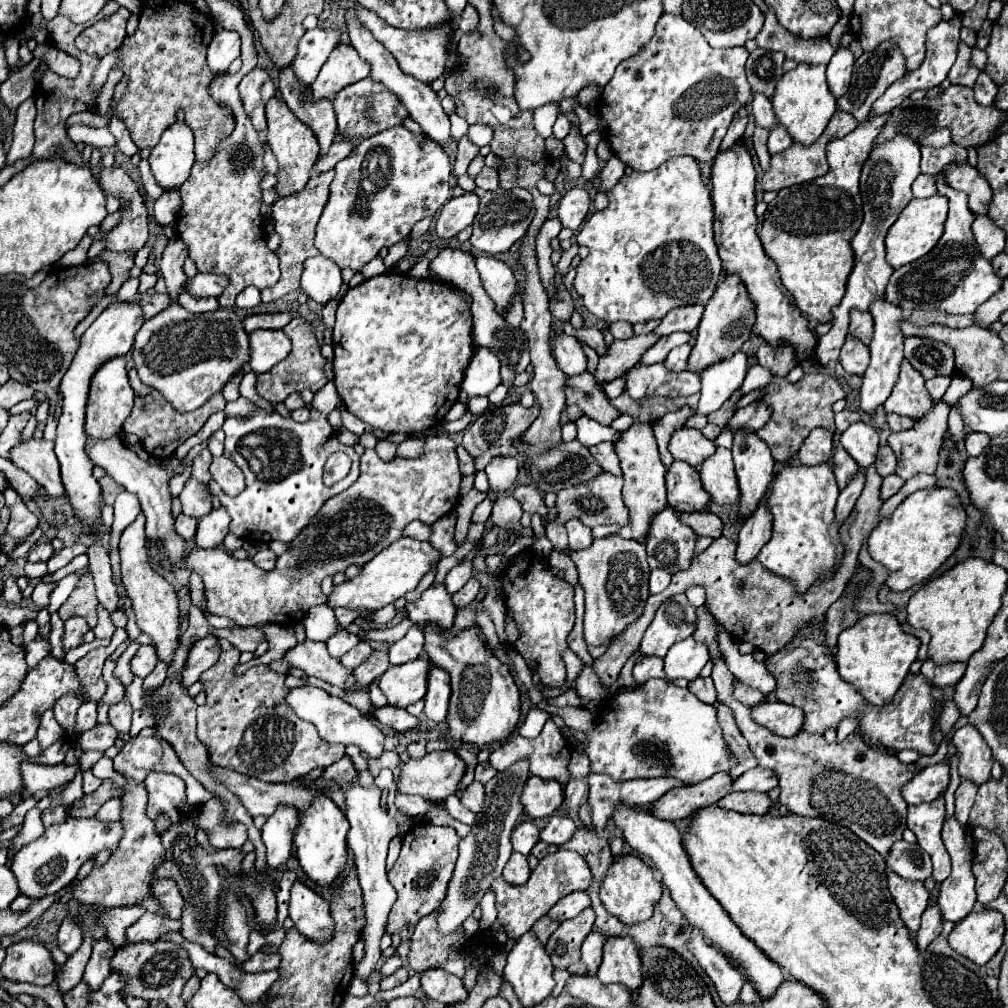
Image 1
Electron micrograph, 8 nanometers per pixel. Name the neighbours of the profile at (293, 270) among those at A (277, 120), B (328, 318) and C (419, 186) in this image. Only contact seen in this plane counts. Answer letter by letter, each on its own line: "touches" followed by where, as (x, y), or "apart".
A: touches (298, 191)
B: apart
C: touches (322, 213)

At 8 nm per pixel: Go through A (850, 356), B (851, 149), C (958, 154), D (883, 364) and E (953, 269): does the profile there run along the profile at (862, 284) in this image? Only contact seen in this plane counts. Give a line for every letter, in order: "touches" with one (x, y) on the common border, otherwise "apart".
A: touches (841, 346)
B: touches (854, 233)
C: touches (919, 159)
D: touches (874, 301)
E: touches (886, 283)

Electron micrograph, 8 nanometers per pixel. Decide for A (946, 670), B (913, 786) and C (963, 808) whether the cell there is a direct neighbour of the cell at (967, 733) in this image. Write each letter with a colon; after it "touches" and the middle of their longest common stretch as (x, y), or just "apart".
A: apart
B: touches (954, 746)
C: touches (970, 781)

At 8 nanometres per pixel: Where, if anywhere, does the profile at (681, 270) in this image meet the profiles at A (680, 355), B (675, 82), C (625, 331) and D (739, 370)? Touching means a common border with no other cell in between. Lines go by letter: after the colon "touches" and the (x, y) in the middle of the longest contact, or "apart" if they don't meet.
A: apart
B: touches (667, 160)
C: touches (621, 321)
D: apart

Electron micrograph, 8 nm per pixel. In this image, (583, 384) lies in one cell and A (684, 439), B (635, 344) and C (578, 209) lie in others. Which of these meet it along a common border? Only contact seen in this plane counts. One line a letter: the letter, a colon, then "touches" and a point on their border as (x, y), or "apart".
A: apart
B: touches (596, 382)
C: apart

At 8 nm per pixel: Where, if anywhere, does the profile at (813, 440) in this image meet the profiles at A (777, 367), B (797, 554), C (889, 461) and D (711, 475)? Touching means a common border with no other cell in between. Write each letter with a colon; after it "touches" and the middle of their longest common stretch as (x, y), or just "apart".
A: apart
B: touches (810, 465)
C: apart
D: apart

